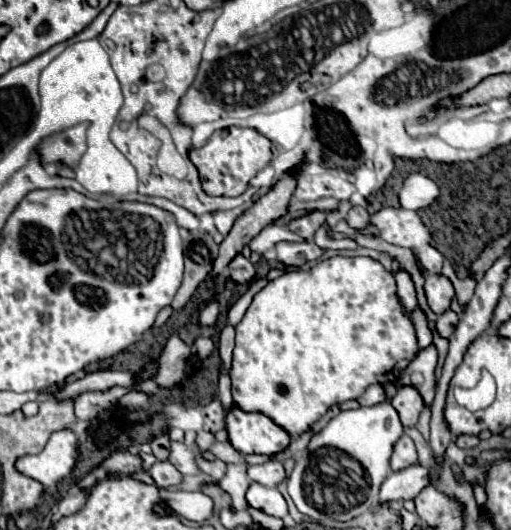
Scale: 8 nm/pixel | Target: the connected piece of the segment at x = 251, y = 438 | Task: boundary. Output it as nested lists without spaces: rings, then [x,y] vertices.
[[[233,406],[225,416],[225,424],[231,446],[241,454],[277,454],[289,444],[287,432],[259,412],[243,412]]]

